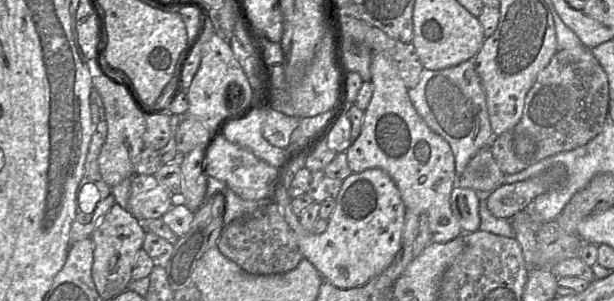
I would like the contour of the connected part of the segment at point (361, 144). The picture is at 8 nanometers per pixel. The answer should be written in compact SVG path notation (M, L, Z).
M374 54L370 72L373 94L364 111L361 132L345 152L348 166L352 173L360 173L371 168L379 168L386 172L396 184L405 208L418 216L428 217L431 242L445 243L453 240L462 234L462 229L450 206L451 192L456 184L455 160L450 145L420 117L409 98L409 89L388 56Z

